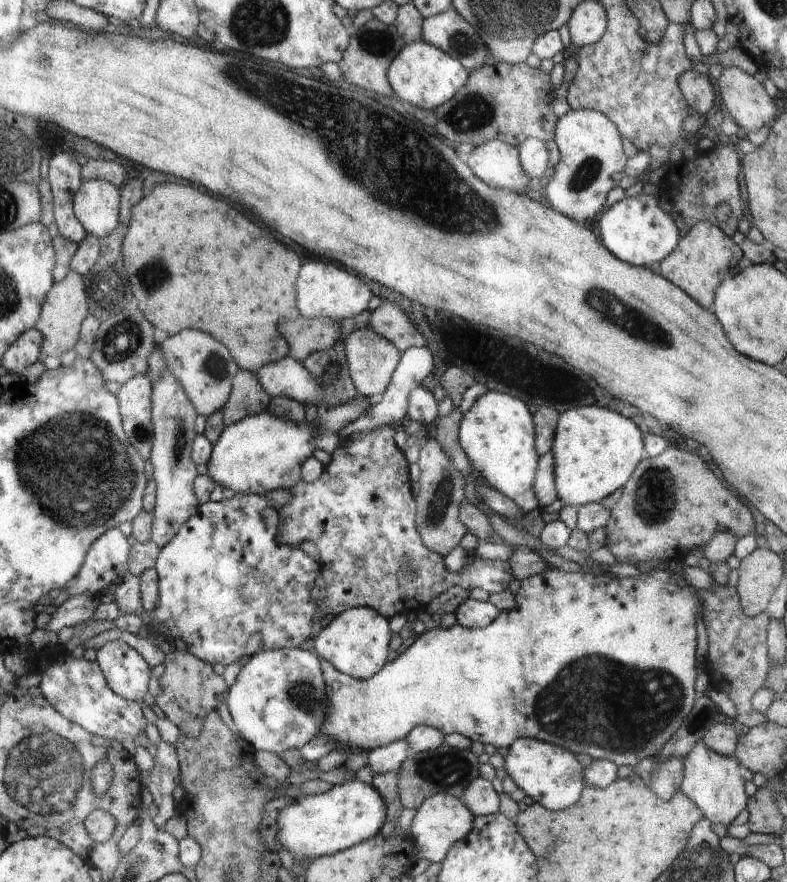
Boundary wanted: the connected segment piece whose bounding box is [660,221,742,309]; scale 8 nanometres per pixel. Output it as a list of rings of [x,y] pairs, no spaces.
[[[710,221],[696,223],[682,240],[680,248],[676,252],[672,251],[672,256],[668,255],[668,260],[660,261],[660,272],[672,284],[679,286],[688,296],[696,298],[696,301],[704,308],[713,308],[714,292],[722,280],[716,280],[720,274],[726,274],[732,266],[736,266],[742,258],[740,246],[728,238],[723,229],[714,226]]]

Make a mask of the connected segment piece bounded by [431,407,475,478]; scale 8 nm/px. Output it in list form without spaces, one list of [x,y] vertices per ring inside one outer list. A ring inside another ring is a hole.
[[[455,407],[449,415],[439,417],[431,434],[440,443],[440,448],[444,449],[448,458],[452,460],[454,468],[460,470],[460,474],[465,478],[466,476],[473,476],[475,469],[470,460],[468,460],[468,456],[464,454],[464,450],[462,450],[458,440],[459,424],[462,420],[463,412],[460,412],[458,407]]]

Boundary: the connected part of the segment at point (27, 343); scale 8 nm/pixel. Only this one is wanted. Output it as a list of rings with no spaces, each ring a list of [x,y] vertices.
[[[32,329],[10,346],[4,354],[1,366],[10,373],[22,374],[29,366],[44,358],[44,334],[41,330]]]

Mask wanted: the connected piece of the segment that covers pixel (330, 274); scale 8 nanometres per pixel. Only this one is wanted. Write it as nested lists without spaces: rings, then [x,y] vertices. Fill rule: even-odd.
[[[308,262],[304,264],[304,272],[300,272],[300,312],[304,312],[306,319],[344,320],[362,315],[370,298],[368,284],[334,264]]]

